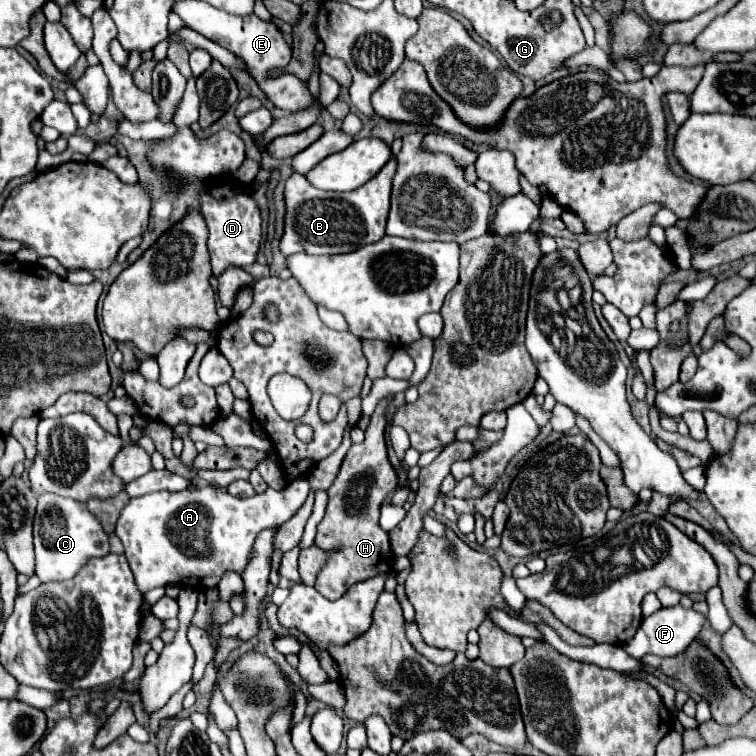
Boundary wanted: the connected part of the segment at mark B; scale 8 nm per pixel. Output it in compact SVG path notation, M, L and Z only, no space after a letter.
M392 157L380 173L370 179L366 185L350 193L326 193L312 187L304 175L292 173L284 187L284 235L280 239L280 251L292 255L298 251L298 241L308 255L334 255L350 253L368 243L376 243L384 237L388 207L390 207L390 189L396 173L398 161Z

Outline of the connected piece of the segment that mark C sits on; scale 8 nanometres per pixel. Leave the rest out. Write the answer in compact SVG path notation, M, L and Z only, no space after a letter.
M42 493L38 497L34 517L34 551L36 551L36 577L40 581L70 579L90 557L108 555L108 535L96 515L92 515L84 501L74 501L56 493Z

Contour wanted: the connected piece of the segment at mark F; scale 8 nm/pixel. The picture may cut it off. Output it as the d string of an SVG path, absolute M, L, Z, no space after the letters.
M680 605L662 607L654 615L646 617L642 621L636 635L624 645L624 651L634 659L640 659L646 653L652 653L652 655L658 655L658 657L676 657L676 655L680 655L688 649L688 645L700 633L702 625L704 625L704 617L696 611L692 611L692 609L684 609Z

